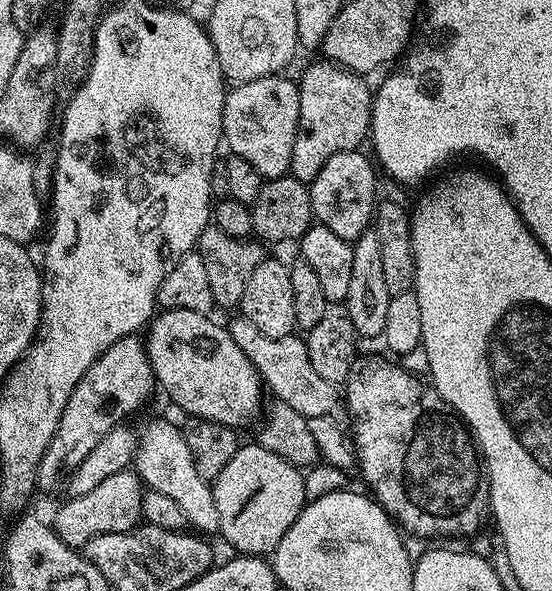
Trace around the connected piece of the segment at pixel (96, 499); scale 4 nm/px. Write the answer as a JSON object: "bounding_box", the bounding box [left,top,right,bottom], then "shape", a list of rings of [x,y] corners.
{"bounding_box":[54,469,146,549],"shape":[[[129,469],[106,477],[90,493],[65,498],[65,503],[56,511],[54,526],[58,537],[67,547],[82,549],[91,539],[106,533],[133,531],[142,519],[142,501],[146,488],[135,470]]]}

